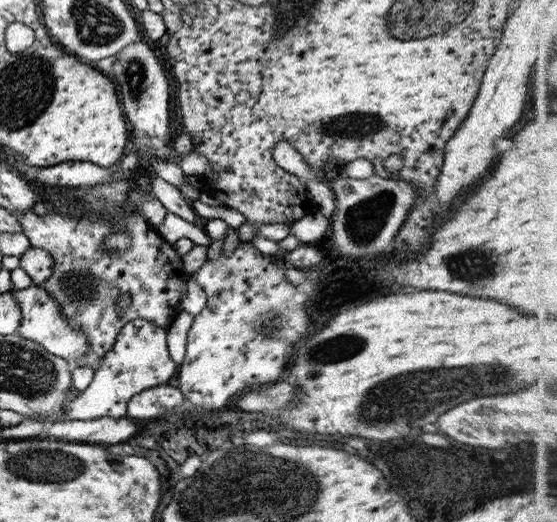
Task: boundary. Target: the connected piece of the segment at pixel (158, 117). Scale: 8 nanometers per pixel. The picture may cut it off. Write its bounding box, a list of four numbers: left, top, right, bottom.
[106,40,170,138]

